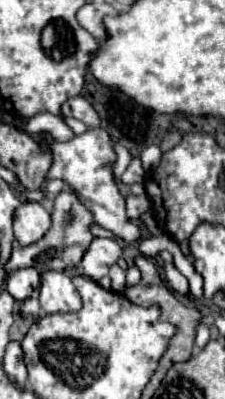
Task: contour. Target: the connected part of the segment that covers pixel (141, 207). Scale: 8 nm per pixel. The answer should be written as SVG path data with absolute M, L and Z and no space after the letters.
M137 195L137 197L127 197L127 217L131 219L131 221L139 221L139 217L143 215L143 213L147 213L147 211L151 211L151 201L149 201L149 197L147 195Z

